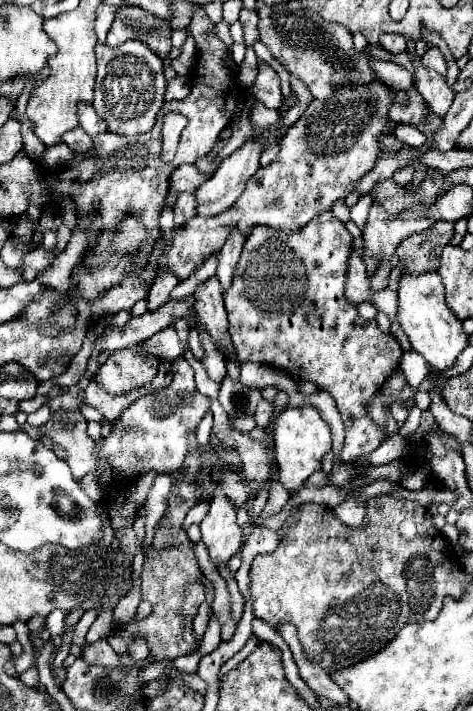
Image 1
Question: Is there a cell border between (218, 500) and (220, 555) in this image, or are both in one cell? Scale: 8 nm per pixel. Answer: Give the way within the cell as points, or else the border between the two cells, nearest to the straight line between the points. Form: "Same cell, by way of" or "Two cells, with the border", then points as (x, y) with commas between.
Same cell, by way of (219, 528)

